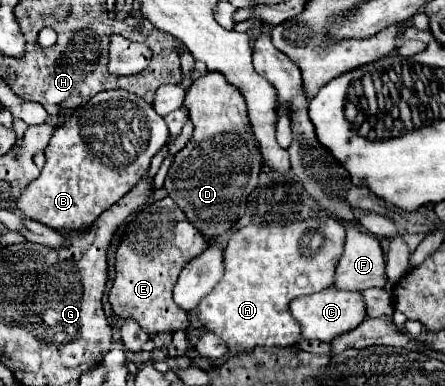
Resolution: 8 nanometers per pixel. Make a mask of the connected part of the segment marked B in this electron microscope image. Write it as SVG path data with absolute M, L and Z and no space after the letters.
M126 89L102 91L54 131L44 149L46 165L40 177L22 191L16 207L56 231L82 231L148 173L152 157L166 141L168 127L150 103Z

